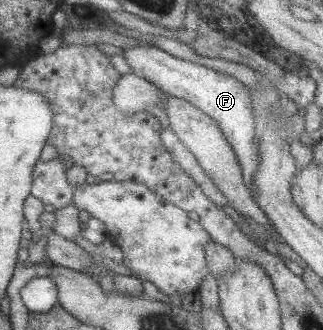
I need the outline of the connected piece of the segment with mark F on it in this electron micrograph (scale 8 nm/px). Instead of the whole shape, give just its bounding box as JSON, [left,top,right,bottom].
[122,44,259,199]

